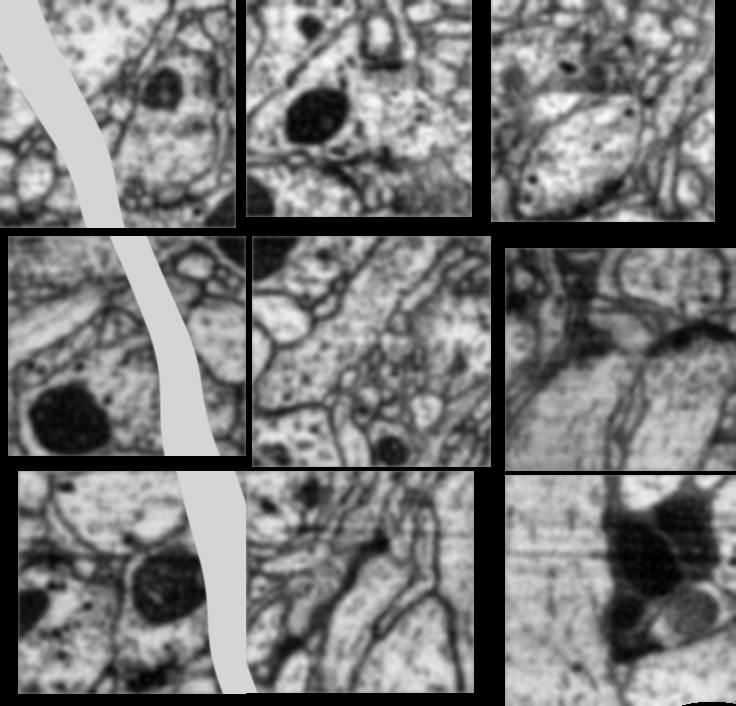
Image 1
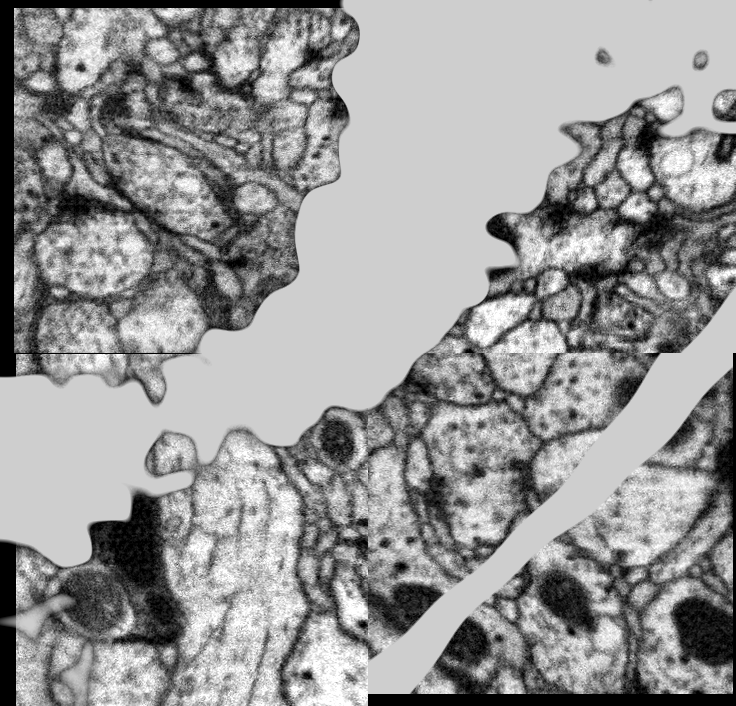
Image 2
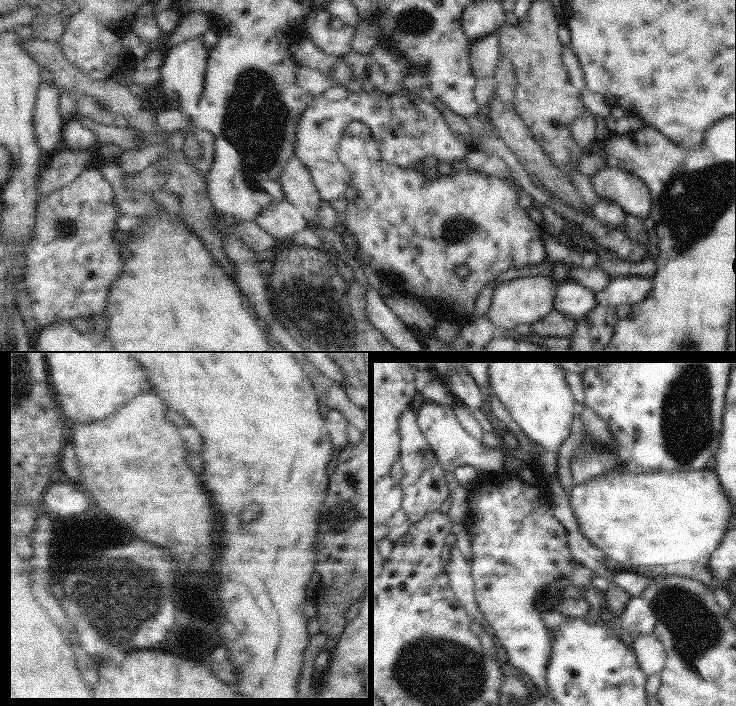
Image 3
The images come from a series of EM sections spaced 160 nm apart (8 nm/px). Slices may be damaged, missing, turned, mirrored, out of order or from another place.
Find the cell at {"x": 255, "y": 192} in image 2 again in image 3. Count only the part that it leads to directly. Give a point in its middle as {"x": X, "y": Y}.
{"x": 280, "y": 222}

